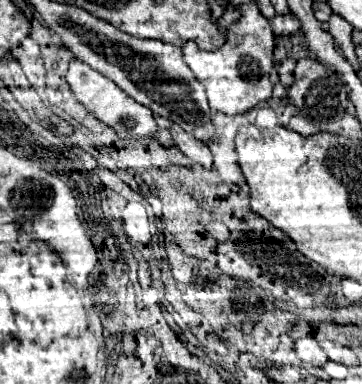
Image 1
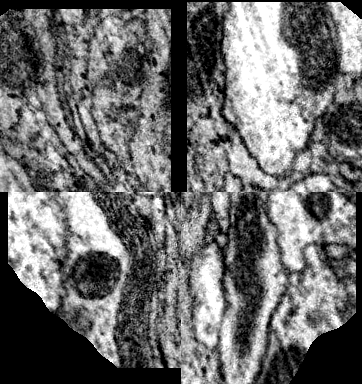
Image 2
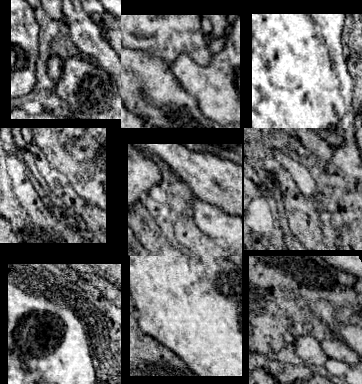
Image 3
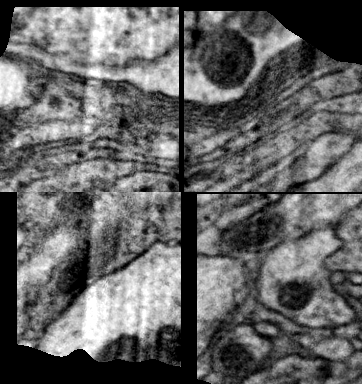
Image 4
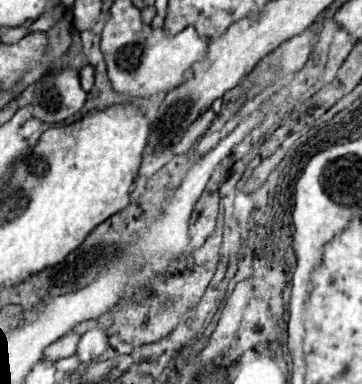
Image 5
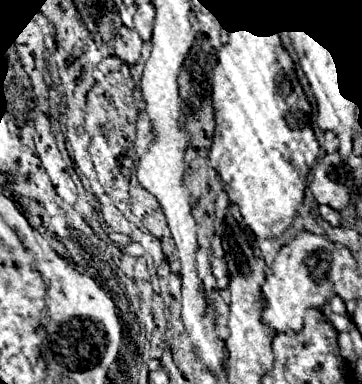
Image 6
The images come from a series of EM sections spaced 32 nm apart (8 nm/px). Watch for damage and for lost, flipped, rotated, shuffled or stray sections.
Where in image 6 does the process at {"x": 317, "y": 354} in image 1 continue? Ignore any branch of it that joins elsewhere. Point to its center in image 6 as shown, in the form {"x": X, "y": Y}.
{"x": 127, "y": 45}

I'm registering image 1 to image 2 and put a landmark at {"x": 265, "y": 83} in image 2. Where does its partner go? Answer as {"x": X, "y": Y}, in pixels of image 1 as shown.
{"x": 303, "y": 196}

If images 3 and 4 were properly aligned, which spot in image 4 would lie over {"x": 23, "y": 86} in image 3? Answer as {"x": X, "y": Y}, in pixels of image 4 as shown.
{"x": 262, "y": 294}

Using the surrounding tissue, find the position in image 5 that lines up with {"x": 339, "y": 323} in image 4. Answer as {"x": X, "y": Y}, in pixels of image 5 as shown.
{"x": 112, "y": 8}

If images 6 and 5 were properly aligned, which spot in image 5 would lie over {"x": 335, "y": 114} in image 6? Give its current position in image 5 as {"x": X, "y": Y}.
{"x": 8, "y": 142}

